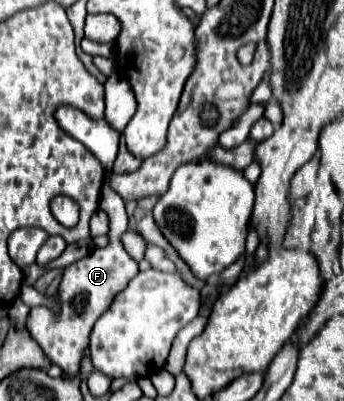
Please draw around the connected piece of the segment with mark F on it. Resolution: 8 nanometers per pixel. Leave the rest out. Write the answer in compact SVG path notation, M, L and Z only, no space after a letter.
M103 185L100 195L99 208L109 214L111 230L109 230L109 246L95 248L93 254L73 262L65 268L59 298L61 298L61 314L37 306L29 312L26 328L31 336L39 342L45 350L49 360L57 364L65 376L77 376L81 372L81 360L85 350L89 348L89 336L97 322L97 318L111 306L113 298L127 288L129 280L139 274L139 264L125 252L121 244L121 234L127 230L127 214L125 204L117 192L113 192L108 185Z

